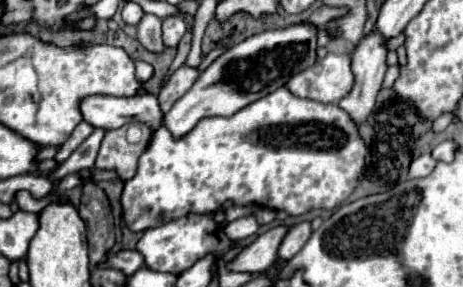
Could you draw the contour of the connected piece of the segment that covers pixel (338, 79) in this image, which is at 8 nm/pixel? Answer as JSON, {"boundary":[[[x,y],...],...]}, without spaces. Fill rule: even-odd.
{"boundary":[[[328,53],[310,69],[294,75],[284,87],[298,97],[308,97],[320,103],[338,103],[354,83],[350,71],[350,55]]]}

